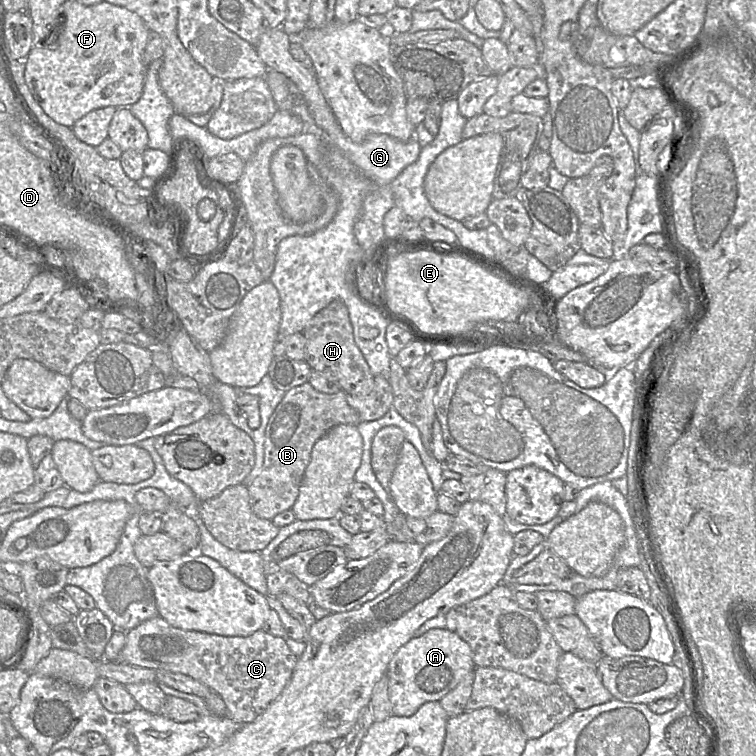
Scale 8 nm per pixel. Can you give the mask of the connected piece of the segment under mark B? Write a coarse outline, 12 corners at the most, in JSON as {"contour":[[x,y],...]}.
{"contour":[[343,390],[287,391],[266,427],[254,514],[292,509],[316,441],[361,418]]}

